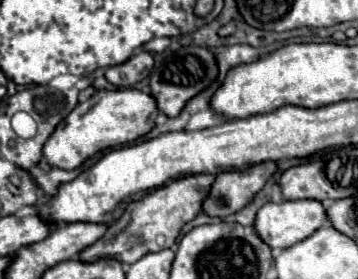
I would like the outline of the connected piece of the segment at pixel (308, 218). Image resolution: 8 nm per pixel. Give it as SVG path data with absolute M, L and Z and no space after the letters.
M306 199L306 201L282 201L282 203L266 203L256 217L256 231L266 241L272 249L286 249L290 245L296 245L298 241L304 241L314 233L316 229L322 227L322 223L328 221L328 213L324 205L316 199Z

